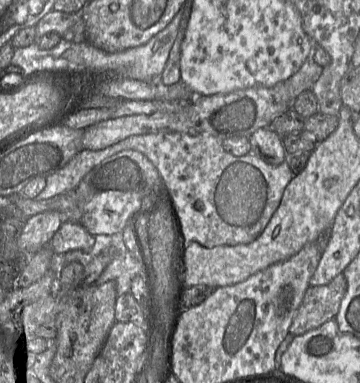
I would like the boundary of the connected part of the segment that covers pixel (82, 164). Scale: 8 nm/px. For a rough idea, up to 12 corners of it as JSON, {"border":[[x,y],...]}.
{"border":[[210,134],[82,149],[35,200],[75,190],[124,150],[149,159],[186,244],[247,244],[295,174]]}

